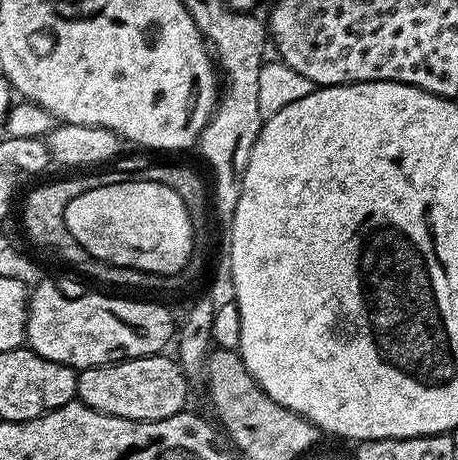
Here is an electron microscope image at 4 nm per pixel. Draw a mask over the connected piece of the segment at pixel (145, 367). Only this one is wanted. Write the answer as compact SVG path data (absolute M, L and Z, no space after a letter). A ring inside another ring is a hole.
M173 356L134 357L113 365L97 365L78 373L77 400L101 413L133 421L159 421L183 412L188 378Z

